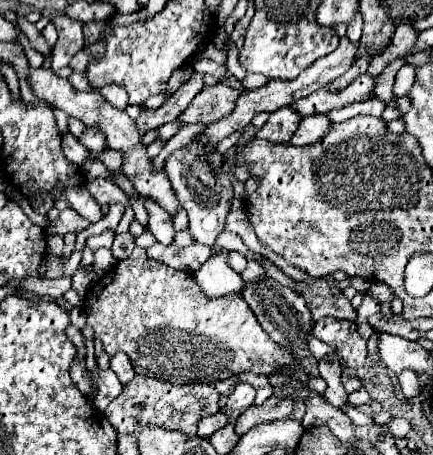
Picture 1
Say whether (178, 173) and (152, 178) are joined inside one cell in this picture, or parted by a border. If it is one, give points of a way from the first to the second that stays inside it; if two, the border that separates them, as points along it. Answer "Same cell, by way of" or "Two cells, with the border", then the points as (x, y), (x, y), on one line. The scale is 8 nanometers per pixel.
Two cells, with the border (164, 169), (164, 173), (167, 173), (168, 181), (171, 181), (172, 189), (175, 190), (176, 197), (179, 198), (179, 202), (181, 203), (182, 207)

